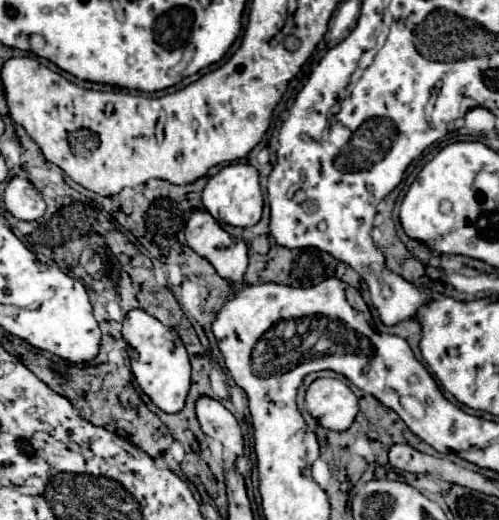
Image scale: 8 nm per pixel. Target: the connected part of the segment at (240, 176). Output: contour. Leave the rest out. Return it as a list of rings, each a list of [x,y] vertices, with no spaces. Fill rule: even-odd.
[[[229,164],[215,174],[203,190],[203,206],[217,220],[239,228],[249,228],[259,222],[263,211],[263,194],[259,188],[259,174],[249,164]]]

